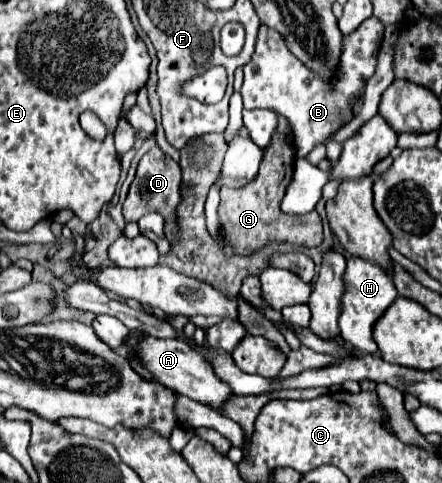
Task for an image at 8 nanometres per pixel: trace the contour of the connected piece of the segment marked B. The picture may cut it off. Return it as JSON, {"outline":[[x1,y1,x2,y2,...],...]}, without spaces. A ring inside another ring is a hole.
{"outline":[[371,16,365,20,353,34,343,38,343,56,339,64,339,78,329,84,319,76,311,74,287,48,279,32,261,26,257,46,251,62,243,68,244,80,241,87,243,107,247,110,270,109,283,114,293,128,297,156,305,156,315,144,323,142,337,128,347,124,353,118,349,108,349,98,353,94,363,94,365,80,375,72,377,64,377,40,383,34,381,22]]}

